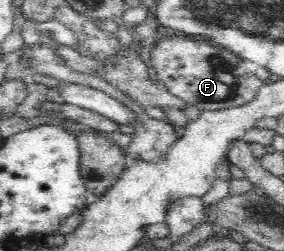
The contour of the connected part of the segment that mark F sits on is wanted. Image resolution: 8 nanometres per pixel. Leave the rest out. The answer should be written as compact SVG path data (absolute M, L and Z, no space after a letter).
M169 37L156 43L150 63L154 73L171 94L203 110L239 107L253 101L262 81L250 73L243 59L219 45L205 45L187 37Z

